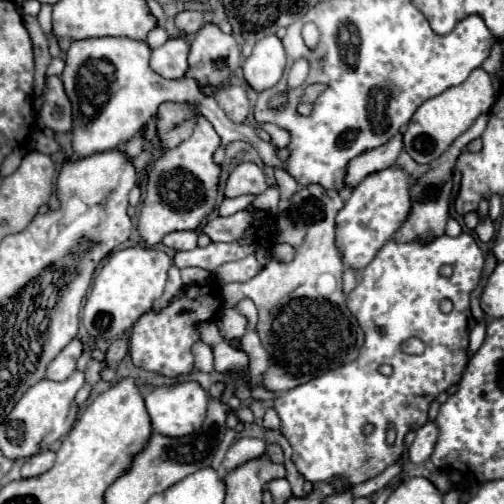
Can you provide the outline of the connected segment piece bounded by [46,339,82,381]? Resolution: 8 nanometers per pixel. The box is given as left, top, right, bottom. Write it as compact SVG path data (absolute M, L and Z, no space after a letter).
M72 339L60 355L48 365L46 377L52 381L66 381L74 371L76 371L76 361L82 355L82 343L80 339Z

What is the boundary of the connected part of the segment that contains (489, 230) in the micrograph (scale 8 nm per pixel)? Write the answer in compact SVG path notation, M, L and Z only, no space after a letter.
M486 217L482 223L478 223L476 233L478 233L478 237L480 237L482 243L488 243L488 241L494 237L494 225L488 223L488 217Z

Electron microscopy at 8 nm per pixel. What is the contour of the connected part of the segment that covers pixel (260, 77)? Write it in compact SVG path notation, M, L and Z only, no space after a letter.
M272 35L272 37L262 37L254 45L254 51L244 61L242 71L244 79L250 83L254 91L266 91L280 81L280 77L284 75L284 65L286 65L286 55L282 41L276 35Z

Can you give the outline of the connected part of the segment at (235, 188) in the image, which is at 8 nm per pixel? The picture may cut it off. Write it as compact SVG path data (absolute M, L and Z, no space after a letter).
M242 163L238 165L226 183L224 189L224 197L232 199L232 197L240 197L240 195L260 195L268 189L266 177L262 173L262 169L254 163Z

